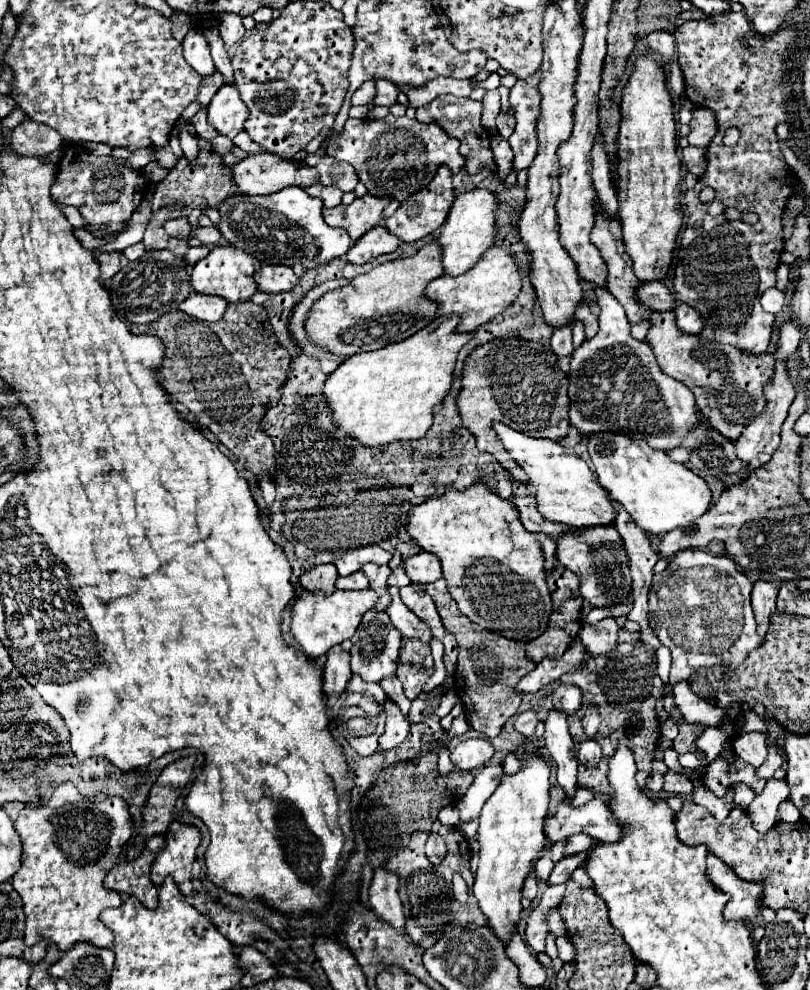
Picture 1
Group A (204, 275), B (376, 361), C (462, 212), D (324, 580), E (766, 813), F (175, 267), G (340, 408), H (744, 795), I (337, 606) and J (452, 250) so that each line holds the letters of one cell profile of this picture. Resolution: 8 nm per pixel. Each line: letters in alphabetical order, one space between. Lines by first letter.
A
B G
C J
D
E
F
H
I

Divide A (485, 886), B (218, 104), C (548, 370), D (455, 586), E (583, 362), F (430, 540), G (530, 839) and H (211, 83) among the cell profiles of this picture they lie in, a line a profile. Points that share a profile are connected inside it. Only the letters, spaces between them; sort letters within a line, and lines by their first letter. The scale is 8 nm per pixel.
A G
B
C
D F
E
H

